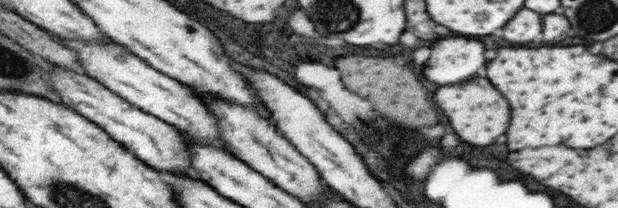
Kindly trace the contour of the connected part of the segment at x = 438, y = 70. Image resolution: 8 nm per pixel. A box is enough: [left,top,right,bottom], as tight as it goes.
[423,38,485,84]

